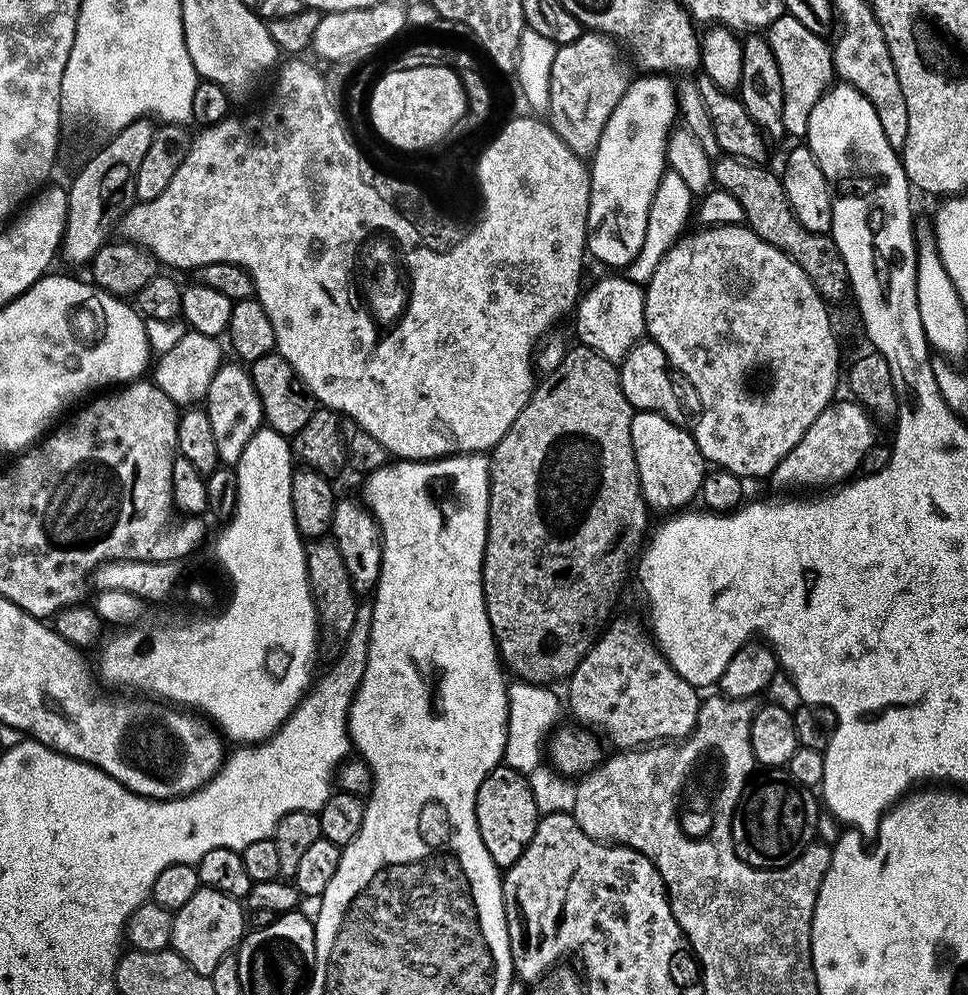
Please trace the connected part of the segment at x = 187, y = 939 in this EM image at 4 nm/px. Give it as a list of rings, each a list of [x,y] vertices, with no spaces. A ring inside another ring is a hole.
[[[201,886],[194,894],[194,898],[190,898],[190,902],[186,902],[186,906],[175,909],[172,918],[172,943],[170,948],[171,951],[181,956],[190,967],[198,970],[198,974],[211,976],[214,966],[218,966],[218,962],[222,962],[222,958],[226,958],[239,945],[240,941],[244,939],[245,935],[245,905],[241,901],[230,898],[218,890],[210,890]]]

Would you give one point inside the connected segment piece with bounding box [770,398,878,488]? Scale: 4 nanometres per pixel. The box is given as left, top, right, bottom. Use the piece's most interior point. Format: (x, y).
(834, 445)

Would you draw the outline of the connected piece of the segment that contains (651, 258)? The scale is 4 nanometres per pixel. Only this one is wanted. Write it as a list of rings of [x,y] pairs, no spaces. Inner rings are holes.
[[[671,170],[665,171],[651,202],[650,214],[647,215],[646,238],[643,239],[642,250],[638,252],[637,258],[627,265],[624,274],[604,274],[608,276],[602,277],[589,292],[587,289],[574,309],[576,332],[580,335],[579,343],[583,347],[592,348],[608,360],[619,362],[633,344],[645,339],[646,302],[644,288],[641,286],[653,277],[658,262],[685,231],[684,224],[688,218],[691,219],[693,206],[694,197],[686,182]]]

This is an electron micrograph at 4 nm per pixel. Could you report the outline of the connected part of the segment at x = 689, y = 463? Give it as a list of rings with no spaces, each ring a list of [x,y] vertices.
[[[633,411],[630,422],[630,438],[634,446],[634,458],[638,466],[638,478],[640,479],[640,495],[644,497],[644,503],[649,509],[671,513],[673,510],[684,510],[693,499],[697,499],[700,484],[704,481],[706,471],[705,458],[698,450],[695,435],[684,428],[679,428],[676,420],[667,420],[657,412]]]

